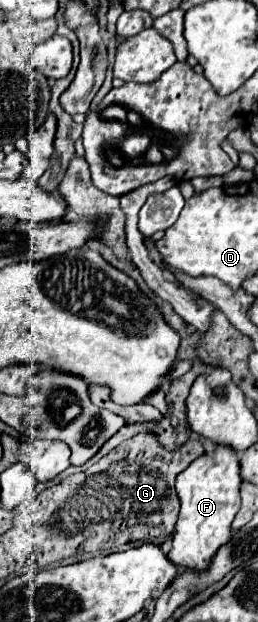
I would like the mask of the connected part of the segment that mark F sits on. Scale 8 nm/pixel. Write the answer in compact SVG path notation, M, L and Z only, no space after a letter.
M223 445L215 447L213 457L203 455L201 459L195 459L183 473L179 473L177 493L181 499L181 513L175 523L173 547L167 553L173 565L187 567L195 573L209 569L217 549L231 539L231 523L241 507L239 487L239 455Z

